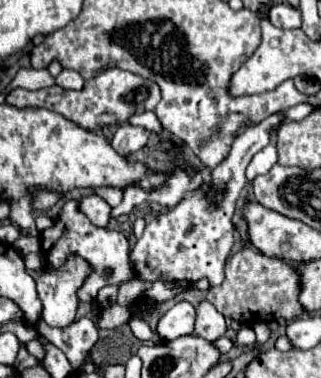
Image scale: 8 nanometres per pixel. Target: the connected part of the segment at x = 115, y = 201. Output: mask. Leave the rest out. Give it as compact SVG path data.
M97 187L95 193L99 197L103 197L111 207L117 207L121 203L121 199L123 199L123 191L121 189L113 189L113 187Z

